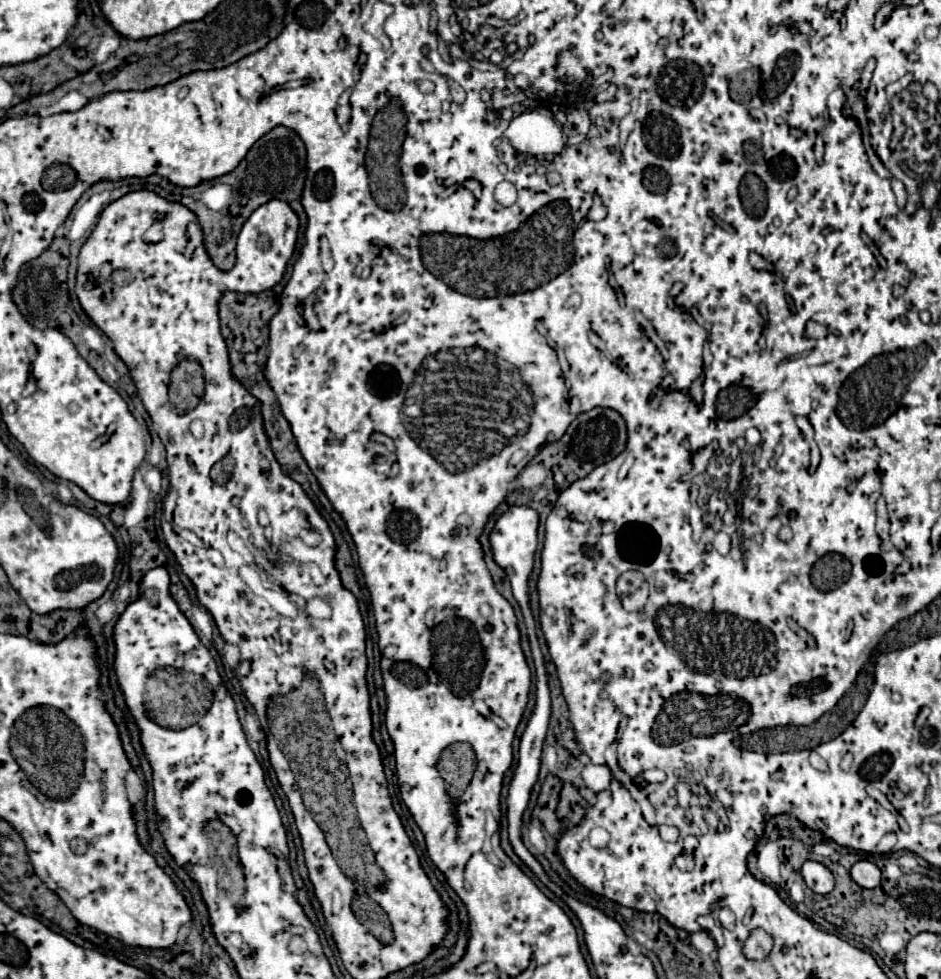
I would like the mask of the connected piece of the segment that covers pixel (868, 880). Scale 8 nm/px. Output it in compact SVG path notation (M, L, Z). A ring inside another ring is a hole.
M859 861L851 867L851 879L863 889L875 889L881 881L881 871L871 861Z

